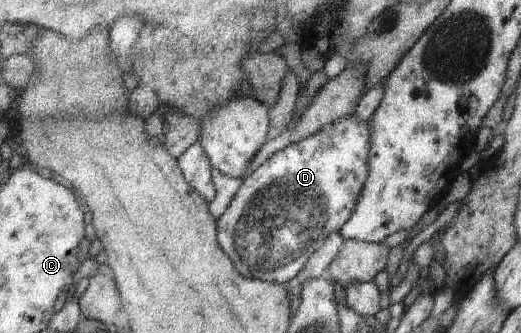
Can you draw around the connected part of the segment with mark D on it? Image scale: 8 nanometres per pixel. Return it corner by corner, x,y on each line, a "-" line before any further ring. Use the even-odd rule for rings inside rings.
356,114
344,117
342,120
332,124
327,124
319,133
309,136
307,139
300,141
292,141
292,143
274,153
270,158
266,159
253,173
244,178
243,183
231,200
225,212
218,218
219,243
227,252
227,255
236,265
239,273
249,279
258,279
271,283
294,283
299,272
310,262
312,255
319,251
329,236
340,232
341,228
355,214
355,208
359,203
359,198
363,194
365,185
369,175
371,174
371,166
369,165
369,156
371,154
372,133
370,120
361,121

